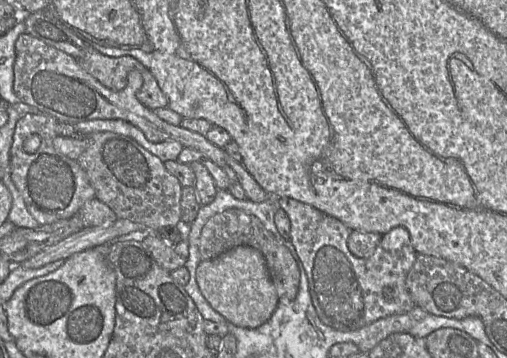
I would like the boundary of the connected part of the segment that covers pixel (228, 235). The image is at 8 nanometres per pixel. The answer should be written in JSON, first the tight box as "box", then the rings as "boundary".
{"box":[200,208,300,304],"boundary":[[[231,208],[210,217],[201,230],[200,260],[214,259],[239,245],[252,246],[263,254],[280,303],[289,304],[295,300],[300,282],[300,273],[296,261],[288,248],[280,244],[275,236],[264,227],[260,219],[253,214]]]}

